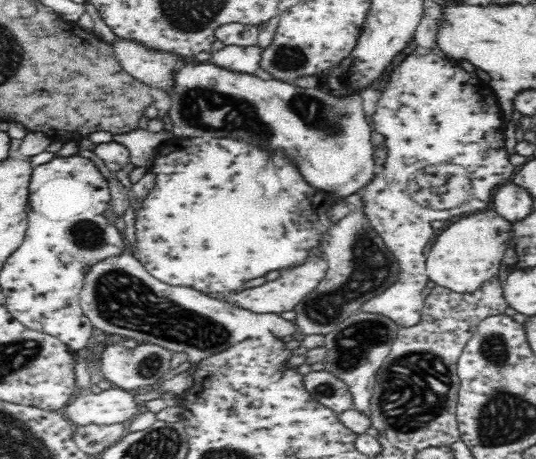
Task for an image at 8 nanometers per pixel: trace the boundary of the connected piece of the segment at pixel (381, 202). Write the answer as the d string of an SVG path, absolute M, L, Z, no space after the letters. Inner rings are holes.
M420 51L411 52L391 72L389 83L382 91L381 98L375 106L372 115L371 127L373 131L382 133L387 146L386 160L383 168L371 181L370 185L359 191L363 201L363 216L367 223L377 232L377 235L385 242L391 253L397 258L399 264L399 277L393 283L393 287L385 289L381 295L365 303L358 311L378 313L388 317L393 323L401 327L413 327L419 323L424 307L425 296L423 289L430 281L426 271L425 243L433 239L433 221L445 221L459 215L482 212L490 202L490 193L511 181L517 168L510 163L507 153L505 136L506 124L501 118L499 101L488 83L483 83L476 73L463 70L457 63L440 52L423 54ZM459 164L467 168L471 180L471 197L455 209L435 211L431 208L421 207L411 198L407 190L407 182L418 170L426 165Z

